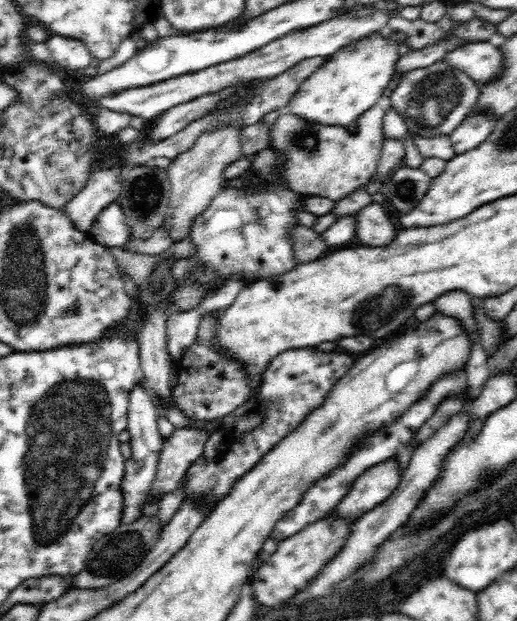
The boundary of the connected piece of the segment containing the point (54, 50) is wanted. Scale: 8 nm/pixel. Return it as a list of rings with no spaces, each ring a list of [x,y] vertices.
[[[53,35],[45,43],[54,59],[68,69],[81,69],[90,64],[90,49],[86,48],[82,41]]]

